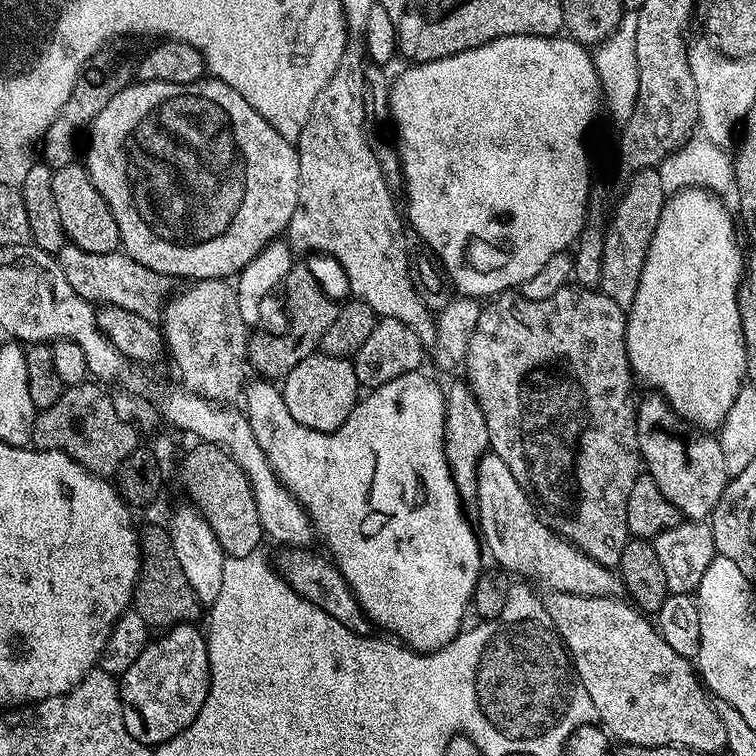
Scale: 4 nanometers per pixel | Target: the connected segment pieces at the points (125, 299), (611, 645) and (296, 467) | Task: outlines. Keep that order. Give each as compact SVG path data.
M65 243L58 253L58 259L70 286L93 306L122 306L122 310L130 310L142 318L156 322L161 319L164 305L173 291L173 277L158 274L142 266L142 262L134 262L134 258L130 258L122 250L90 254L78 246Z
M554 591L547 595L543 597L546 610L564 639L578 678L582 686L586 686L586 694L590 694L590 702L594 702L599 723L613 737L616 735L624 744L689 748L698 754L723 753L727 749L726 726L693 661L682 654L674 654L660 636L659 628L645 613L627 599L624 601L624 598L615 596L579 596Z
M423 371L407 372L382 386L371 389L363 398L357 399L352 413L333 432L319 432L310 430L298 422L286 410L284 393L271 380L252 378L242 388L242 411L248 417L250 430L254 430L254 438L258 438L258 446L262 446L262 454L270 462L270 466L278 474L278 478L298 498L298 502L308 512L312 526L317 537L324 539L328 547L327 555L331 563L344 576L350 590L358 598L362 610L368 615L369 621L380 628L385 628L399 643L409 647L414 652L438 652L446 647L455 636L462 631L460 623L464 620L464 611L469 611L474 594L474 586L478 582L482 565L480 565L480 552L482 556L482 540L477 529L464 517L462 498L454 491L452 482L452 469L448 467L448 459L444 453L444 393L443 387L439 388L428 376L423 376Z

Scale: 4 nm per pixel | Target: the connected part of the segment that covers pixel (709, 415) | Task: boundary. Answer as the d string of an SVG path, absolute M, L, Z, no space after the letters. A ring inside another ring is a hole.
M684 188L680 192L673 192L665 199L664 209L662 210L662 218L658 218L658 230L654 230L654 238L650 238L650 250L646 254L646 266L642 266L642 278L638 278L638 294L634 294L634 302L631 308L627 309L626 315L628 318L628 325L626 326L626 350L628 351L628 357L630 358L630 366L632 367L633 377L637 381L640 380L648 387L648 390L655 390L659 395L663 396L667 400L670 407L675 410L684 420L689 424L695 426L700 430L716 430L719 429L720 423L726 418L726 414L730 414L730 406L734 406L734 398L738 398L740 389L745 387L746 377L748 375L748 367L746 366L746 346L744 345L744 334L742 332L742 322L740 321L740 307L738 306L738 290L740 289L740 278L744 274L744 265L746 263L745 253L740 253L740 244L736 241L736 228L738 232L738 224L732 216L728 213L728 208L721 197L711 193L706 188Z

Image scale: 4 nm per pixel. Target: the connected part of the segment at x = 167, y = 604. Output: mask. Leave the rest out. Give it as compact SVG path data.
M167 527L148 528L145 532L143 529L138 539L142 563L140 578L136 581L135 612L142 614L142 618L152 630L167 630L175 624L199 621L199 616L200 619L202 616L200 599L194 594L194 590L190 590L186 582L186 574L182 574L182 565L174 554L174 546L168 537Z

